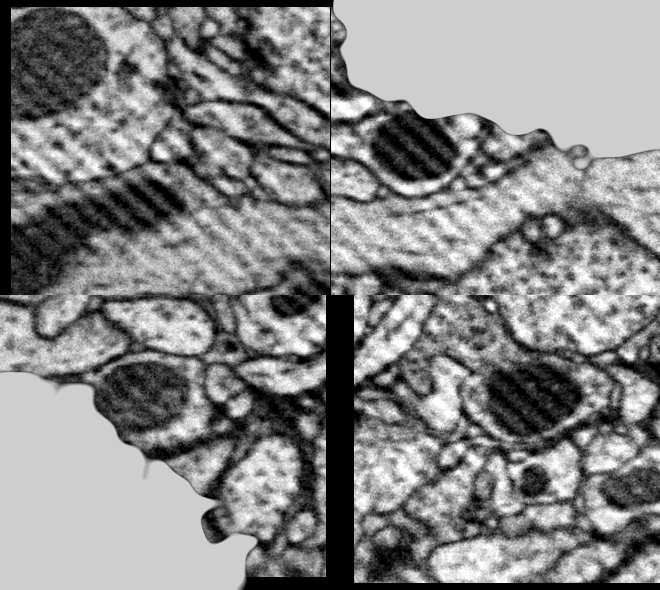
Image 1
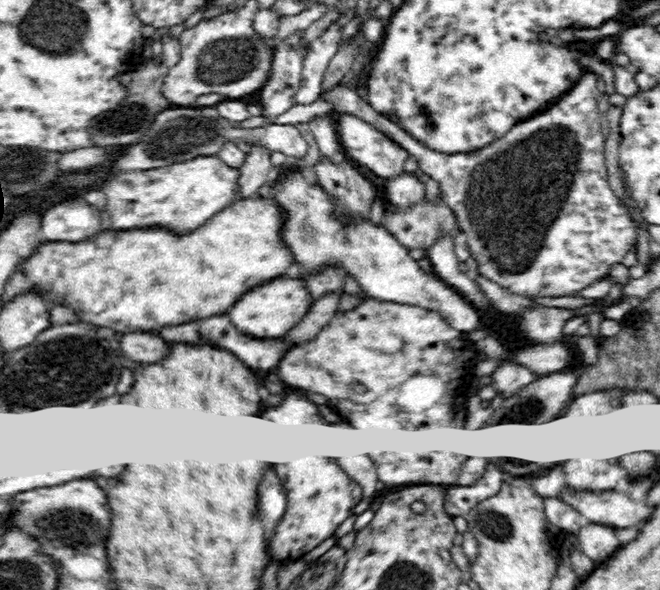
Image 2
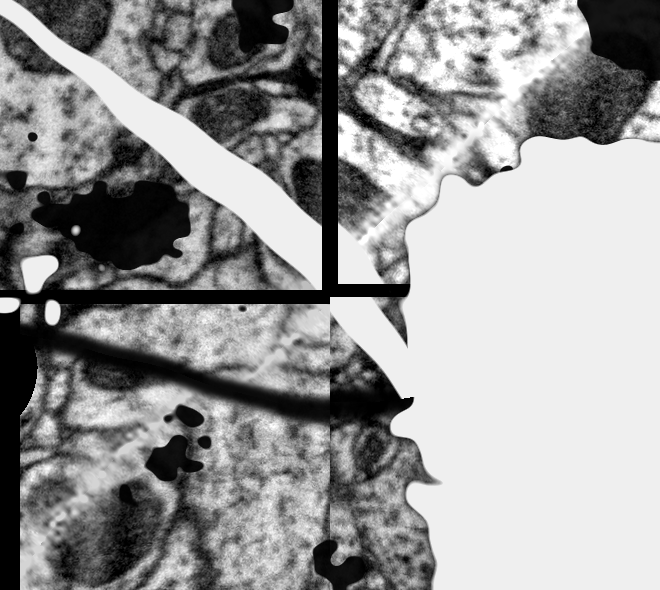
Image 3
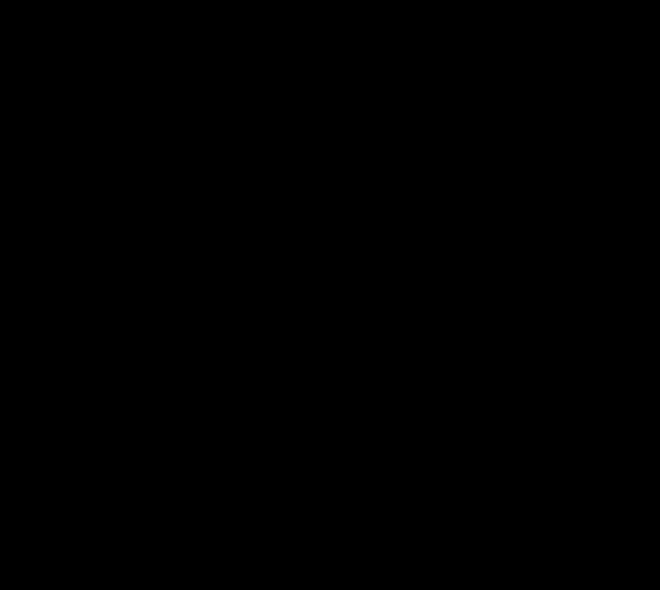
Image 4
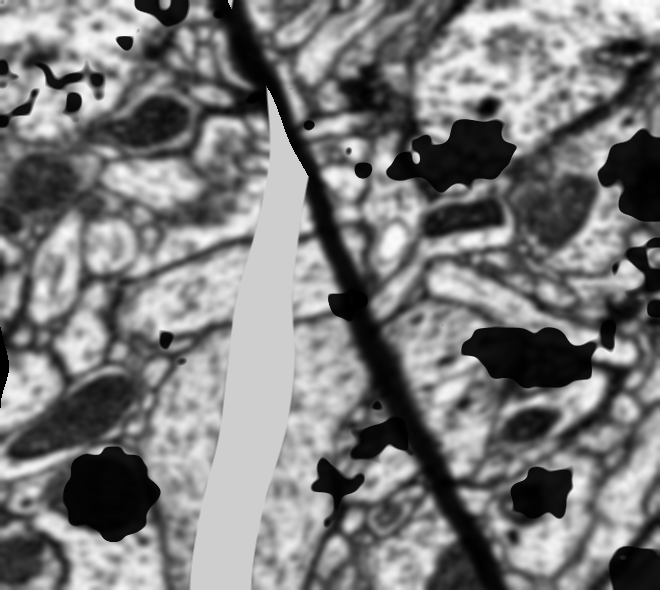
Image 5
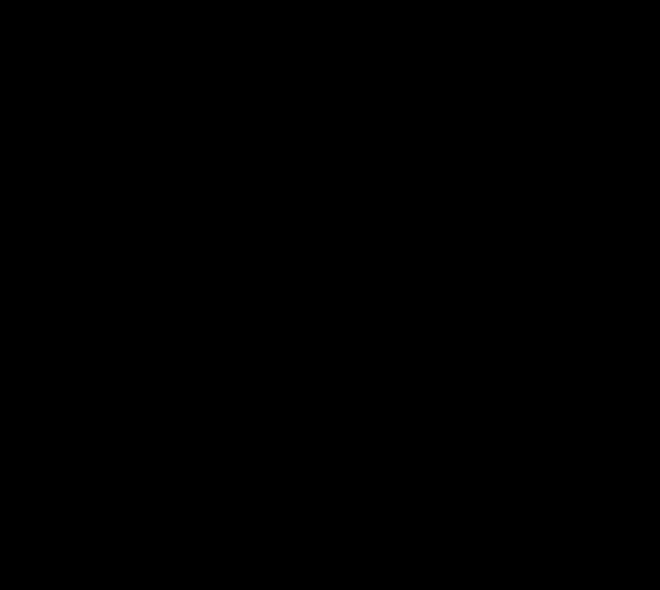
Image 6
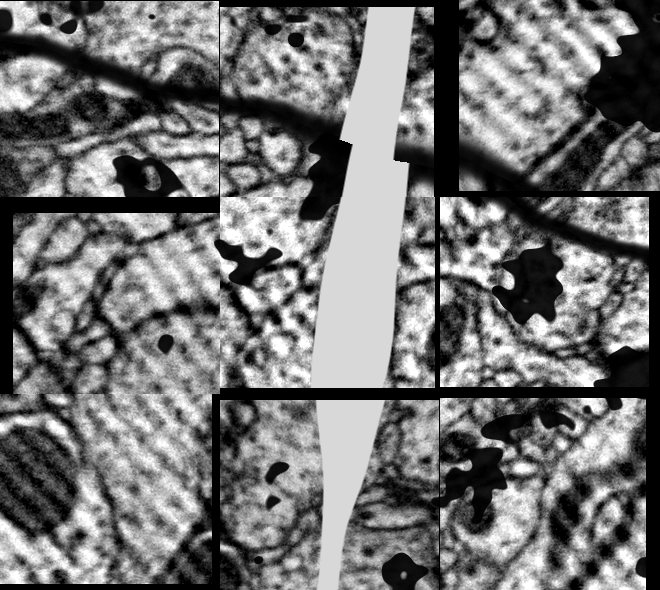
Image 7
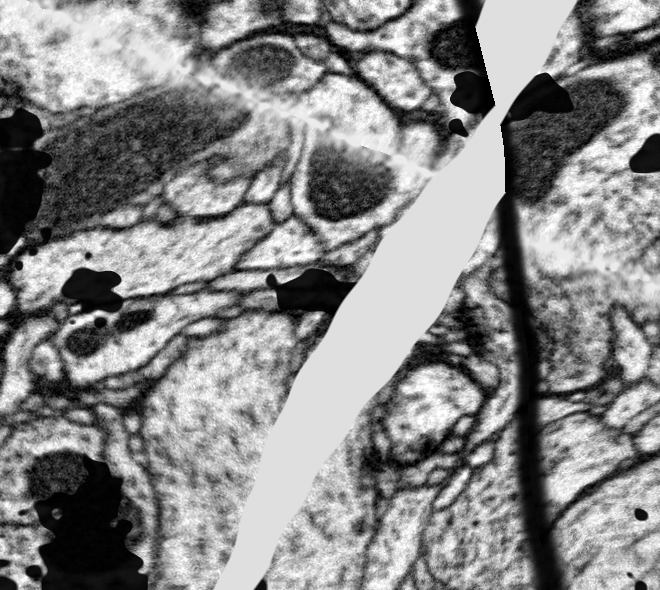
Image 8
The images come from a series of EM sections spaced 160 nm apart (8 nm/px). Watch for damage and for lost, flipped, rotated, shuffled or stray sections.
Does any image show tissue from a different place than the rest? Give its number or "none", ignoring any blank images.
none

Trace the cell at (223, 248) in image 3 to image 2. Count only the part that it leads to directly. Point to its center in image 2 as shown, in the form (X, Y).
(259, 169)

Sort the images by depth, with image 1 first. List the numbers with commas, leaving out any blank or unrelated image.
1, 8, 3, 2, 5, 7

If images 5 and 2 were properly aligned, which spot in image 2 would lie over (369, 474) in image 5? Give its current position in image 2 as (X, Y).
(290, 549)

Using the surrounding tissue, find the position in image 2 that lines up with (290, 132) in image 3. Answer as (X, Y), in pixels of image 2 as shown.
(270, 153)

